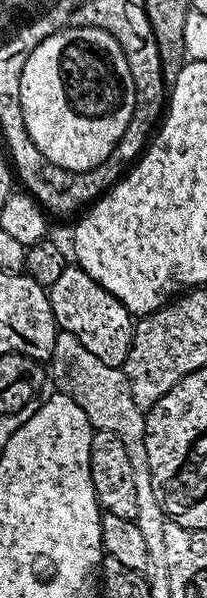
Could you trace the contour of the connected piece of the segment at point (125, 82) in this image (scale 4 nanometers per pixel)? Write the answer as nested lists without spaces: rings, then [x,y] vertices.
[[[70,25],[49,33],[49,36],[30,50],[21,70],[19,97],[21,113],[31,141],[55,165],[68,171],[90,171],[95,169],[115,149],[119,137],[131,121],[135,105],[135,89],[131,81],[131,69],[119,43],[111,33],[98,27],[79,27]]]

